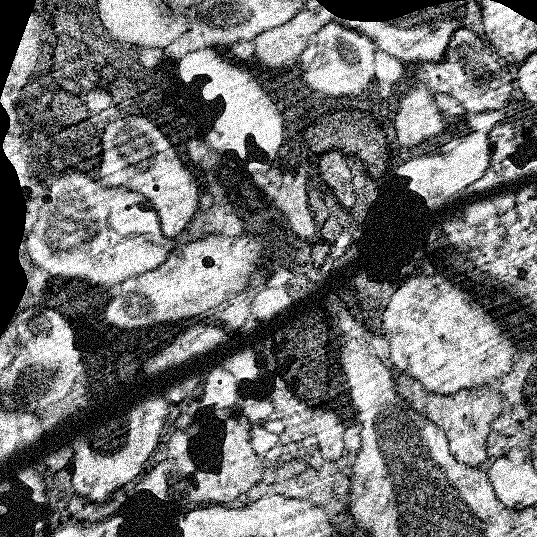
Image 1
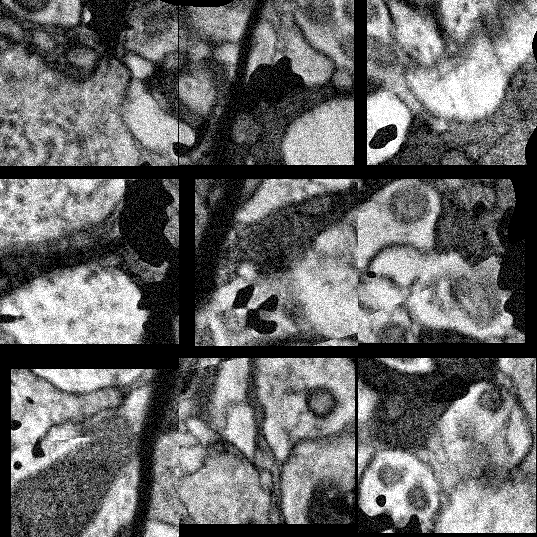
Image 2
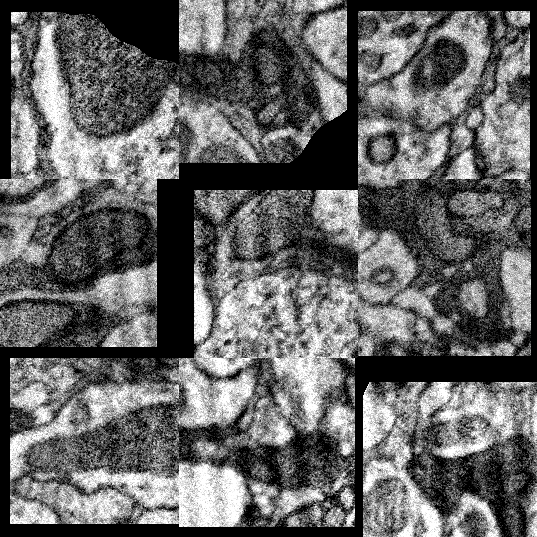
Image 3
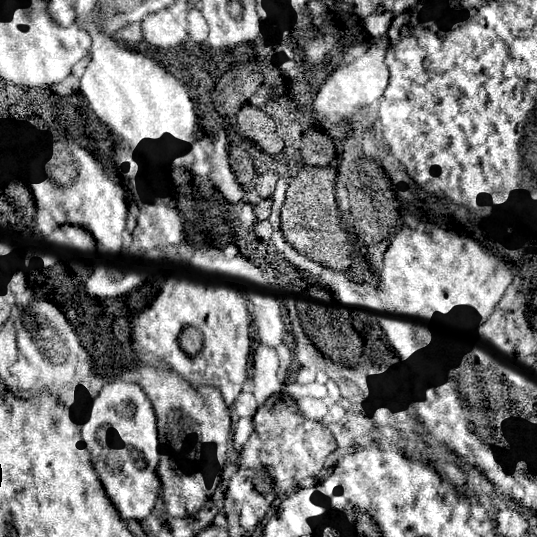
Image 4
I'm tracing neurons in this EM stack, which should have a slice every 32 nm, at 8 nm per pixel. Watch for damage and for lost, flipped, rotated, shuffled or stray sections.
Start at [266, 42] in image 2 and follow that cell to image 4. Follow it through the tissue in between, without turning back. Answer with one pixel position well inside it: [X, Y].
[228, 6]

